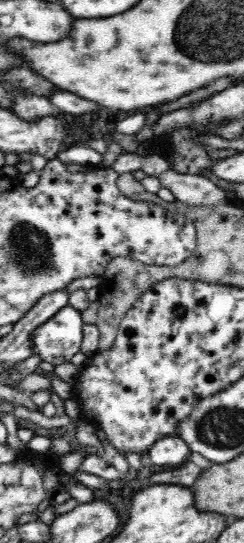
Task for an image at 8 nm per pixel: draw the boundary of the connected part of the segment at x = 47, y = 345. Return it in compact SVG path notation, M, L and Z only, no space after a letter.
M65 306L56 312L46 324L34 330L34 353L38 353L42 361L49 360L54 364L69 362L70 357L80 351L81 340L84 332L84 322L81 312L73 306Z

